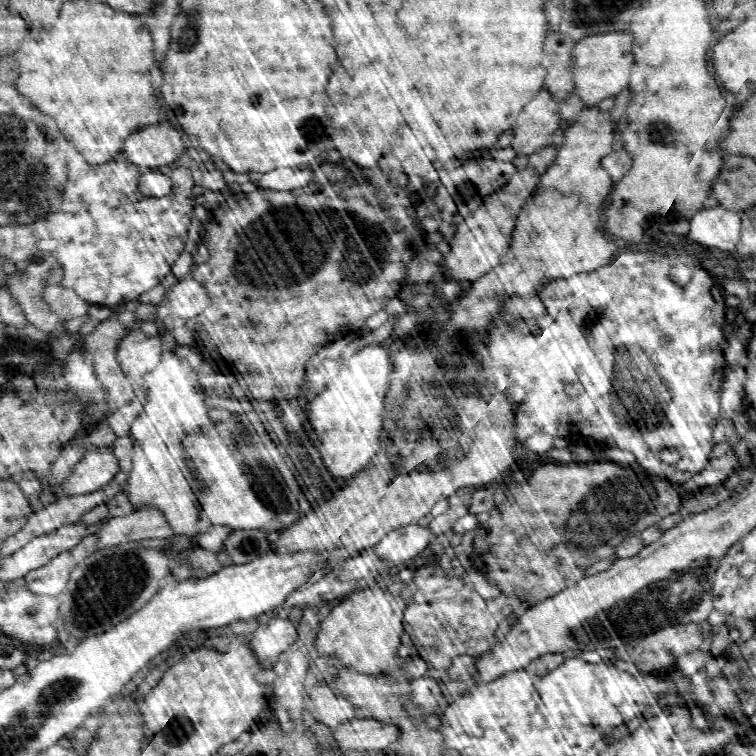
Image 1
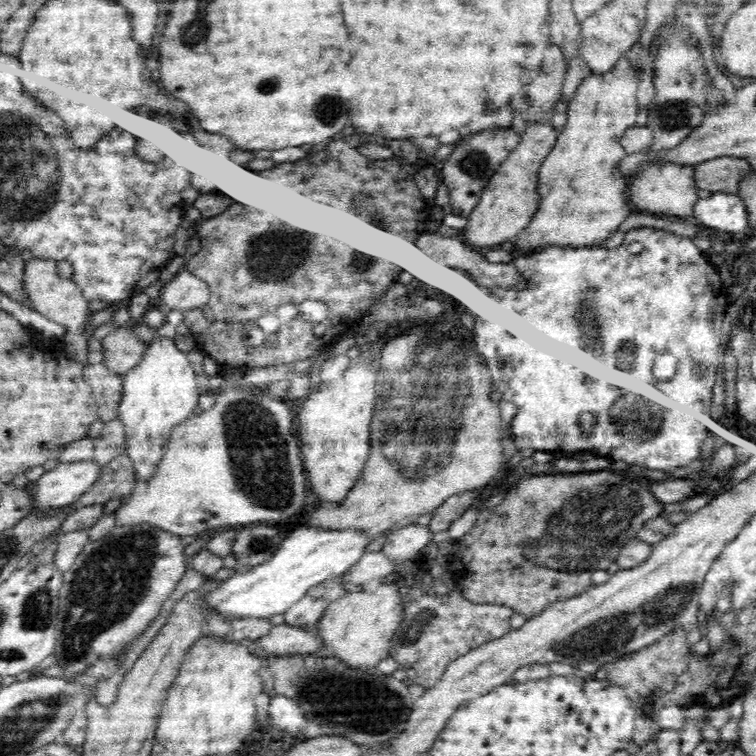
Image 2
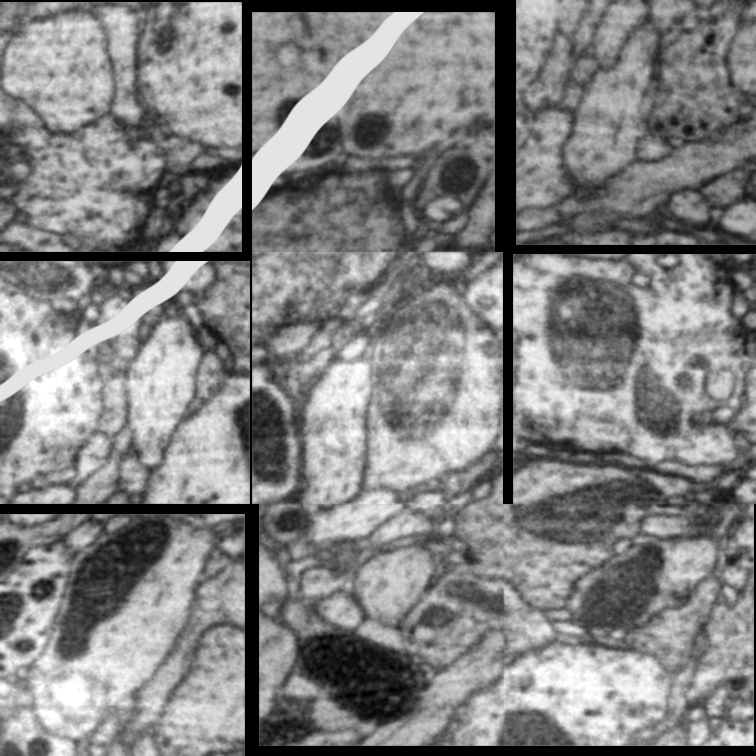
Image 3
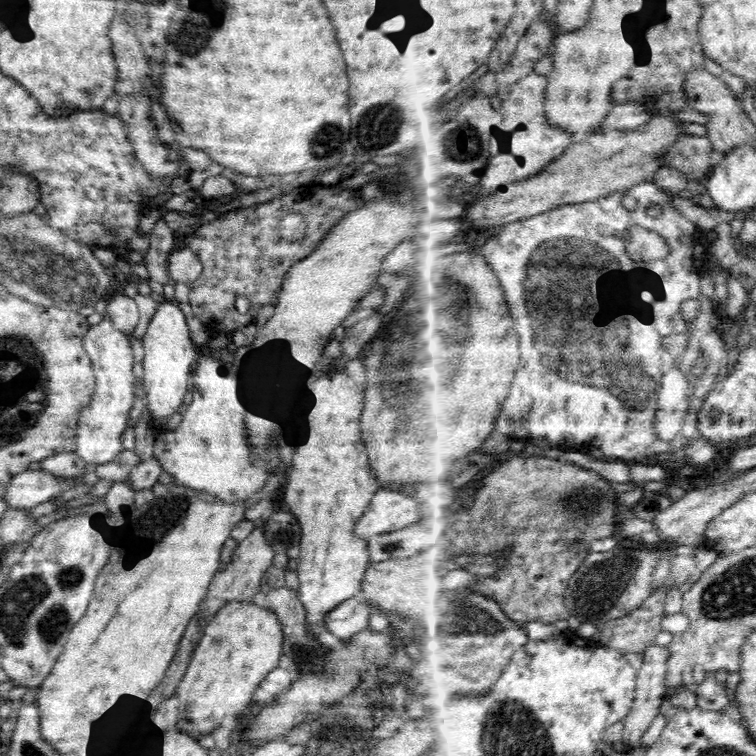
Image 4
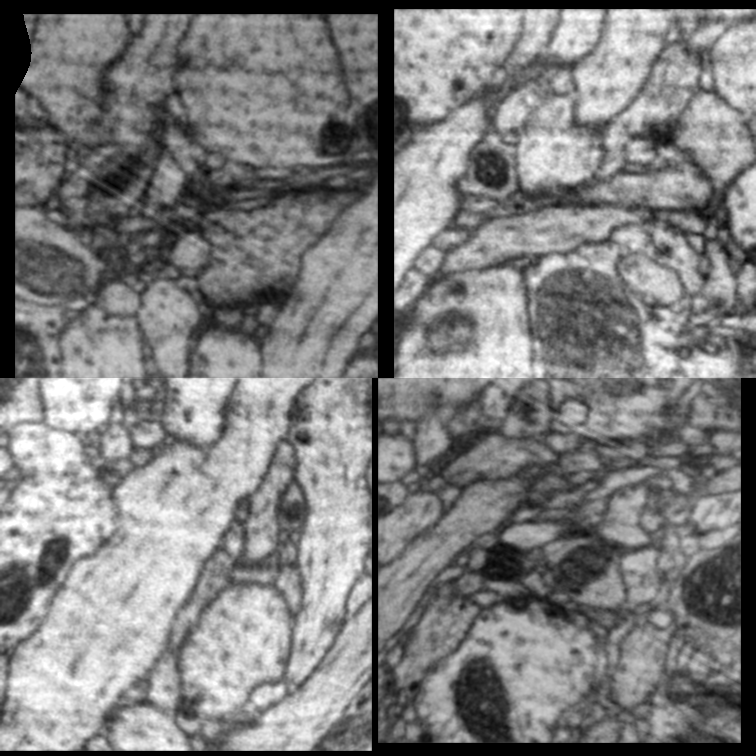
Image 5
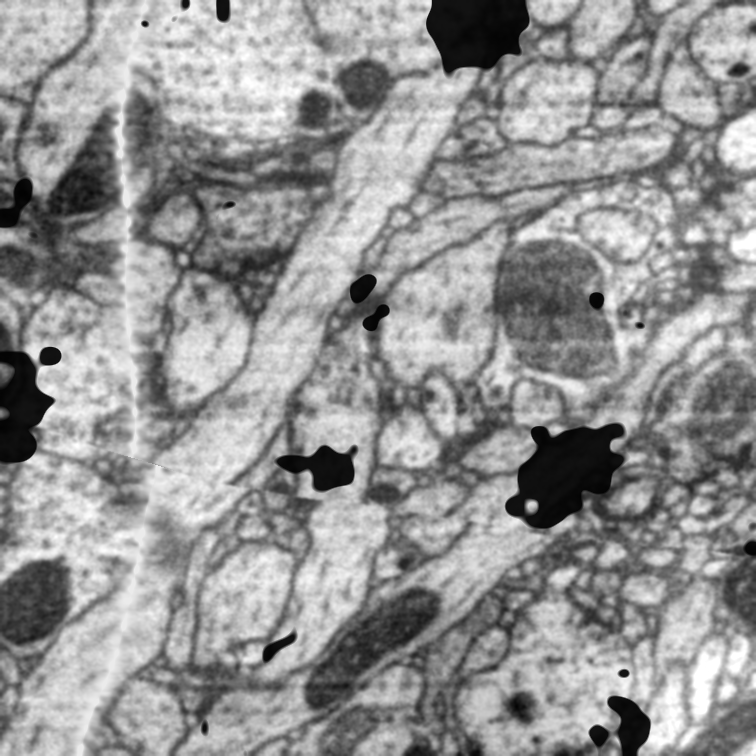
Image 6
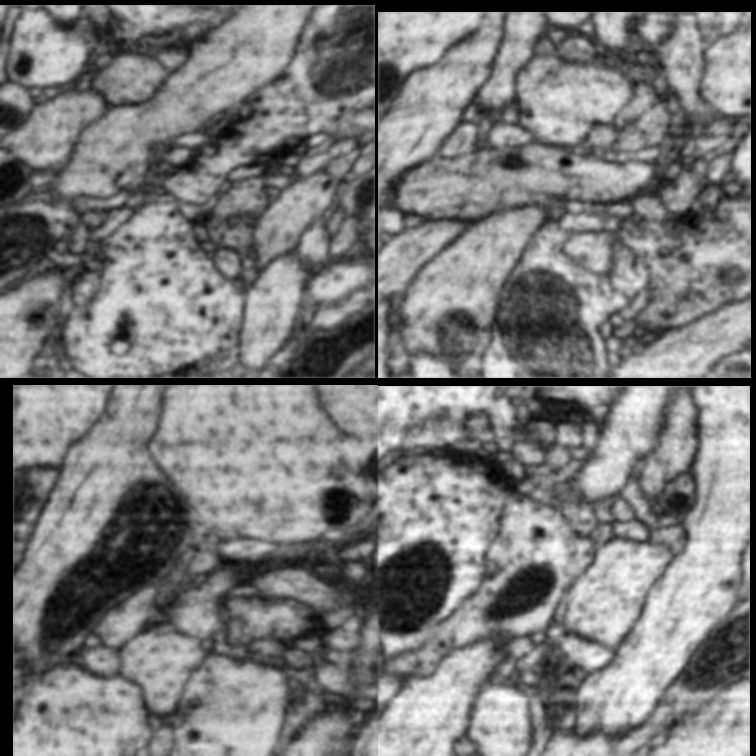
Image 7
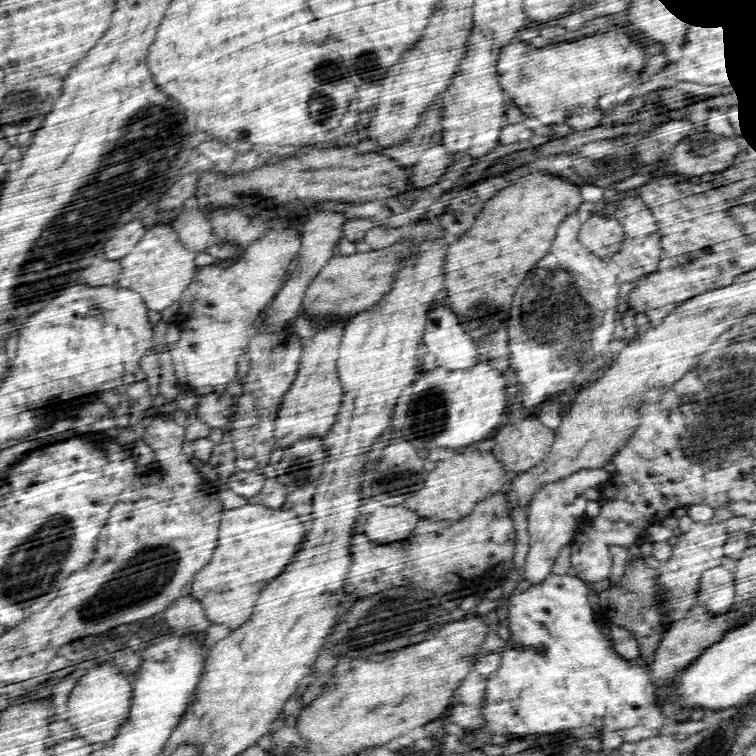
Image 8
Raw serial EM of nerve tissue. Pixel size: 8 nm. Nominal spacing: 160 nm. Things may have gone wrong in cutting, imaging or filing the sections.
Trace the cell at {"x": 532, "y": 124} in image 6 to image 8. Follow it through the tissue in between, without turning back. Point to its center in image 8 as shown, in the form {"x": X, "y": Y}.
{"x": 545, "y": 81}

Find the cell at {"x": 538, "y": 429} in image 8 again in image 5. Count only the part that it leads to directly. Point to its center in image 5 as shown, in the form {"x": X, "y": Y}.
{"x": 496, "y": 457}

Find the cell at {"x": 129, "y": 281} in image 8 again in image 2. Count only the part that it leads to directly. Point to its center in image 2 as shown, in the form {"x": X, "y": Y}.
{"x": 161, "y": 392}

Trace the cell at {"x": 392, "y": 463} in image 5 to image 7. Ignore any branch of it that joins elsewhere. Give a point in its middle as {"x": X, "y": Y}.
{"x": 45, "y": 51}

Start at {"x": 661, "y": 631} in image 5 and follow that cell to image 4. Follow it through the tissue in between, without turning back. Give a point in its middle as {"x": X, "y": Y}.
{"x": 651, "y": 691}

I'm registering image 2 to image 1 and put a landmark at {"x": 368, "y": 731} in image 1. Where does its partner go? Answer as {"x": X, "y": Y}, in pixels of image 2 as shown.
{"x": 356, "y": 749}

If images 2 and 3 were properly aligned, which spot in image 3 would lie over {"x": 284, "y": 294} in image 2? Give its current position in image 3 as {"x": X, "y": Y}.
{"x": 296, "y": 286}

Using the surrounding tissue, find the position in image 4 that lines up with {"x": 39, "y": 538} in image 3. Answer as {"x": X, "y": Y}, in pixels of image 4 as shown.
{"x": 64, "y": 522}

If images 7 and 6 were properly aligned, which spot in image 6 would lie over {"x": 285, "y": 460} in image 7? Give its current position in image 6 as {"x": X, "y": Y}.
{"x": 263, "y": 59}

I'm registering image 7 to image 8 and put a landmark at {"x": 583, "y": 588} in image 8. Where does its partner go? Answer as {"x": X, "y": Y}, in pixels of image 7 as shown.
{"x": 186, "y": 214}

